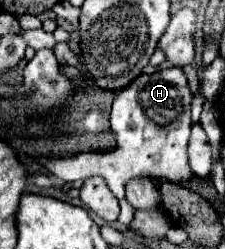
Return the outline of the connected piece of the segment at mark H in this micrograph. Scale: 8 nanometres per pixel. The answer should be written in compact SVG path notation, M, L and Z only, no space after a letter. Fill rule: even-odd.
M162 67L160 71L154 73L146 73L142 77L138 77L138 81L134 81L134 85L122 89L122 93L118 93L114 97L112 103L112 111L110 111L110 125L112 125L112 133L116 137L118 147L112 153L80 153L74 157L62 157L62 159L46 159L40 157L38 163L48 169L48 173L56 175L62 181L82 181L86 177L102 177L106 181L106 185L110 187L110 191L118 197L124 199L124 183L130 177L162 177L170 183L180 183L182 179L190 177L190 165L188 165L188 139L190 139L190 101L192 101L192 93L186 81L186 75L180 67Z

